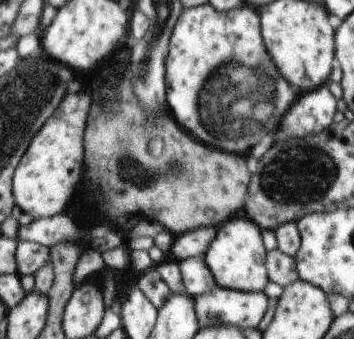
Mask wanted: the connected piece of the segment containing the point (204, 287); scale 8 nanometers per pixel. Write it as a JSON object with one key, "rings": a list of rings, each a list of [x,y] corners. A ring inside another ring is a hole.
{"rings":[[[190,257],[179,262],[183,286],[193,297],[211,292],[216,283],[202,258]]]}

